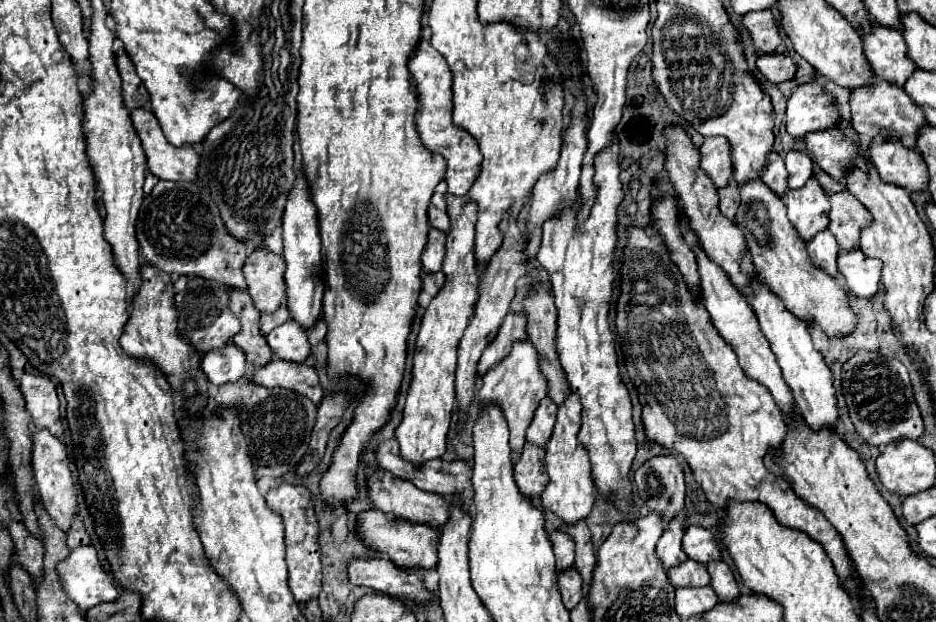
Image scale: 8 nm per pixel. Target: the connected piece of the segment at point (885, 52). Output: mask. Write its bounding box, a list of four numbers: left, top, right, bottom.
[857,22,915,86]

